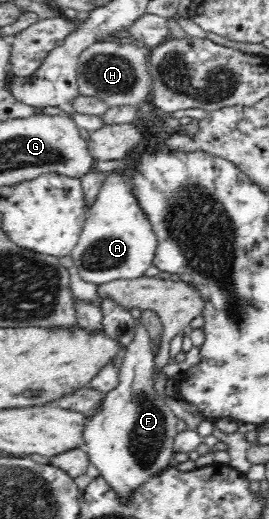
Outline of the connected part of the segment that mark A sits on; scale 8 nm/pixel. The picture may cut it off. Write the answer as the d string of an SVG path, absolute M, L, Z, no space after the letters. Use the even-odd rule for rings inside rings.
M113 170L105 175L96 200L86 212L77 245L70 253L81 279L99 286L117 279L139 279L154 265L158 239L134 194L132 176Z

